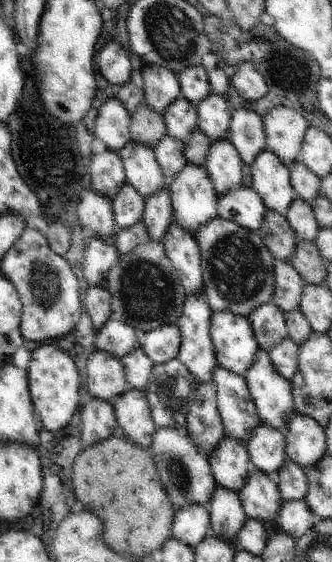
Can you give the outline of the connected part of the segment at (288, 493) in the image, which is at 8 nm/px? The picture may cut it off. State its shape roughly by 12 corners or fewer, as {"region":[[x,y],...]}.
{"region":[[286,459],[275,474],[284,501],[304,500],[306,468]]}

